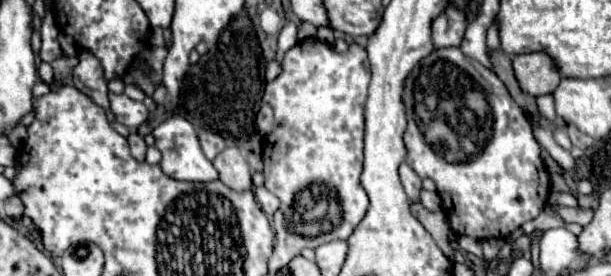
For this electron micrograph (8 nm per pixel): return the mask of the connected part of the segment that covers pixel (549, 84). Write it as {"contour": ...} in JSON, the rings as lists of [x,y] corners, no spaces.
{"contour":[[[546,52],[518,54],[514,56],[512,66],[520,88],[532,96],[554,92],[562,78],[558,66],[554,64],[554,58]]]}

